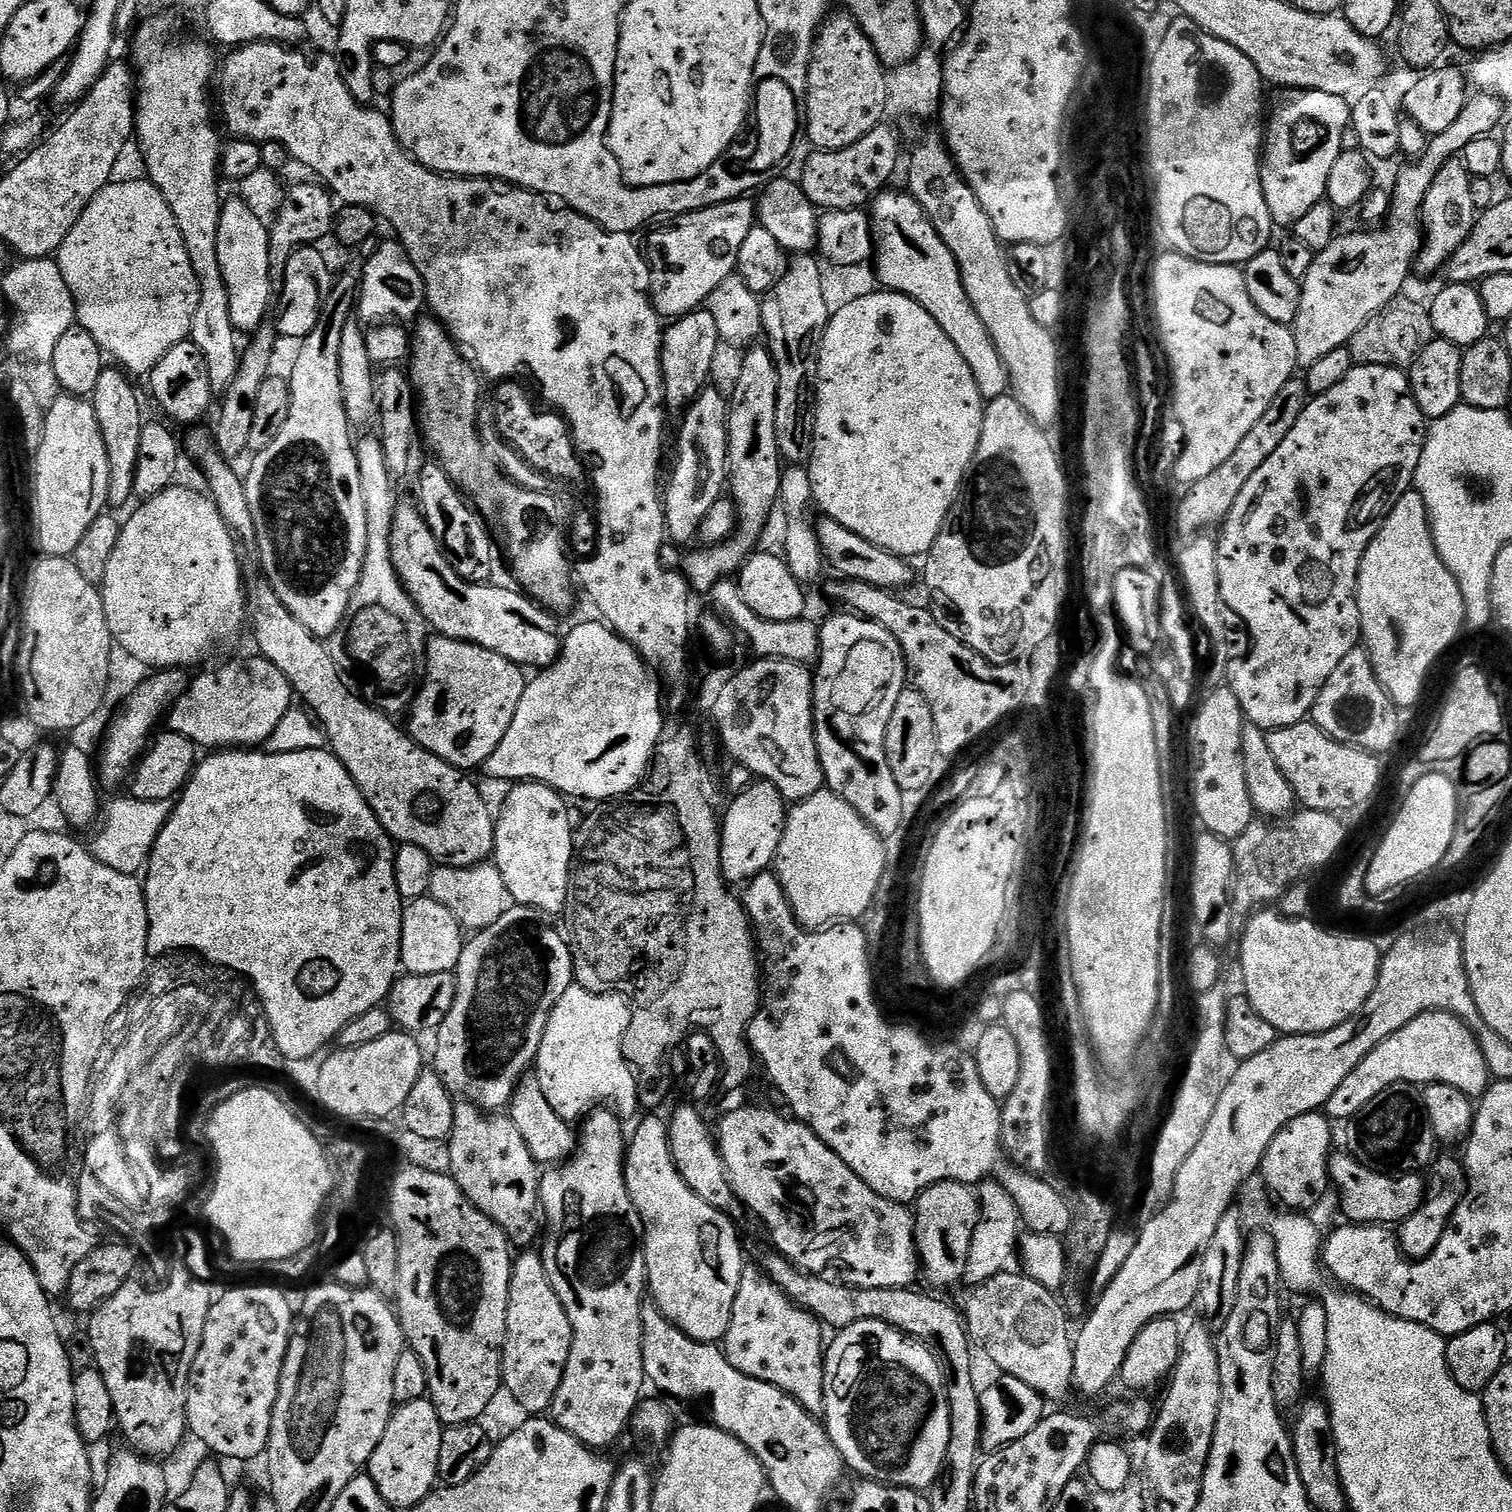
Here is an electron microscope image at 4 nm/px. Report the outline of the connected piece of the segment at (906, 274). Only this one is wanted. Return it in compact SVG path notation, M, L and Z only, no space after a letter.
M885 190L872 201L870 219L874 241L874 265L879 287L900 292L918 302L942 326L946 338L958 346L958 354L966 358L966 366L978 382L978 390L985 401L1005 395L1009 391L1008 371L974 306L968 300L956 267L954 254L934 230L922 206L907 191Z

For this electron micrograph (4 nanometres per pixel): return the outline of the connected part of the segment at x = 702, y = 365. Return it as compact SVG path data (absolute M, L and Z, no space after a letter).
M708 310L689 312L664 328L664 341L660 351L664 375L664 406L669 413L683 414L709 387L714 354L720 344L717 323Z

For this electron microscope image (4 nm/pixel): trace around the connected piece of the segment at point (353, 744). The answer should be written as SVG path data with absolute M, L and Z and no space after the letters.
M249 579L246 584L246 616L250 621L250 632L256 635L256 644L260 647L259 655L278 666L282 674L290 682L293 693L304 699L303 707L318 721L323 729L326 744L330 751L346 766L350 778L358 786L362 798L370 806L370 810L378 818L380 825L388 831L393 841L410 846L422 846L426 854L432 856L437 865L446 868L473 868L476 864L485 863L493 855L496 847L496 825L494 812L488 809L484 796L472 785L471 775L448 764L432 752L428 752L420 744L415 744L403 727L396 725L393 717L372 708L365 700L360 700L348 692L338 674L338 666L334 666L332 653L317 637L302 626L282 606L278 594L269 586L267 580Z

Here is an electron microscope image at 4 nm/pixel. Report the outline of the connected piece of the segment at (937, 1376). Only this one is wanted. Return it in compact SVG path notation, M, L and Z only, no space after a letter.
M866 1319L854 1322L848 1328L839 1329L831 1337L824 1357L824 1415L822 1423L828 1430L828 1437L844 1459L845 1465L852 1468L864 1480L874 1480L878 1484L892 1484L896 1488L914 1488L928 1490L935 1480L945 1471L944 1459L946 1446L950 1446L950 1402L948 1401L948 1381L944 1378L944 1368L936 1353L931 1352L924 1344L920 1344L911 1336L897 1332L895 1328L886 1326L886 1322L874 1322Z

